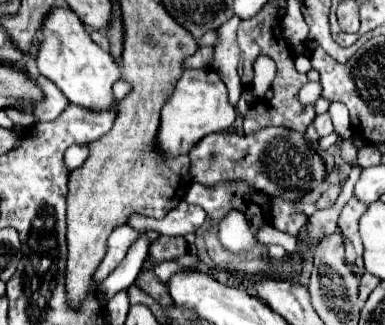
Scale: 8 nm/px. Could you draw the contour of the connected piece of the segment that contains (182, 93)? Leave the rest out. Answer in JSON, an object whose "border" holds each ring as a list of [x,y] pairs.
{"border":[[[186,68],[168,102],[162,108],[160,128],[156,134],[156,150],[164,158],[174,158],[180,154],[190,154],[192,146],[200,142],[200,138],[212,132],[228,130],[236,120],[236,110],[228,102],[228,90],[222,78],[214,68]]]}

